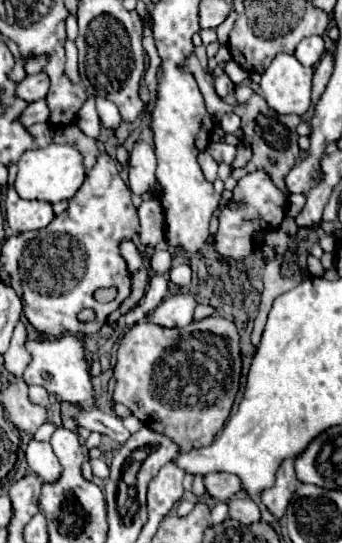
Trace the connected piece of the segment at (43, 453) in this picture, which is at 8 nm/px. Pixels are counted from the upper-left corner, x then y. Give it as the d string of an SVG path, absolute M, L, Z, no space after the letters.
M32 439L26 447L26 459L30 469L46 483L56 483L62 477L62 465L48 443L38 443Z

